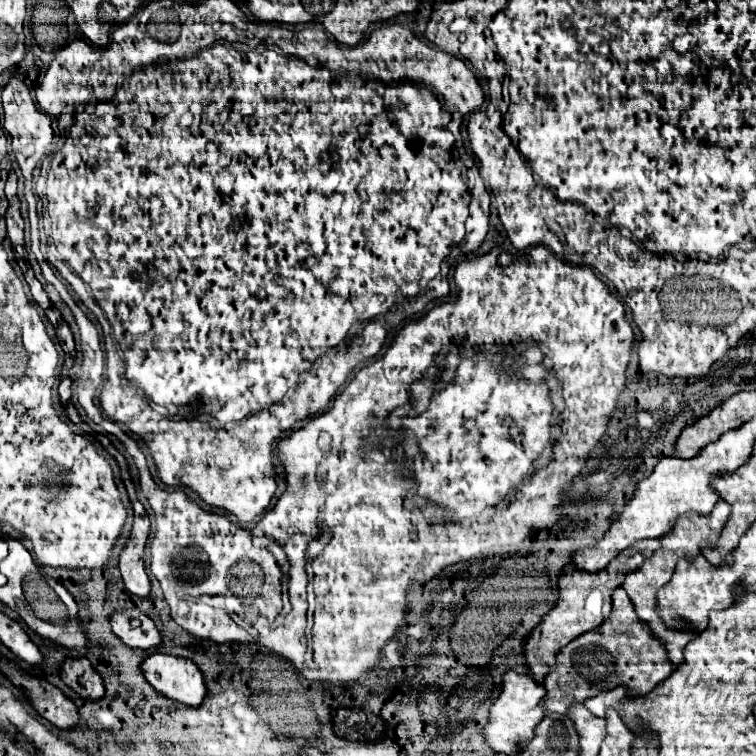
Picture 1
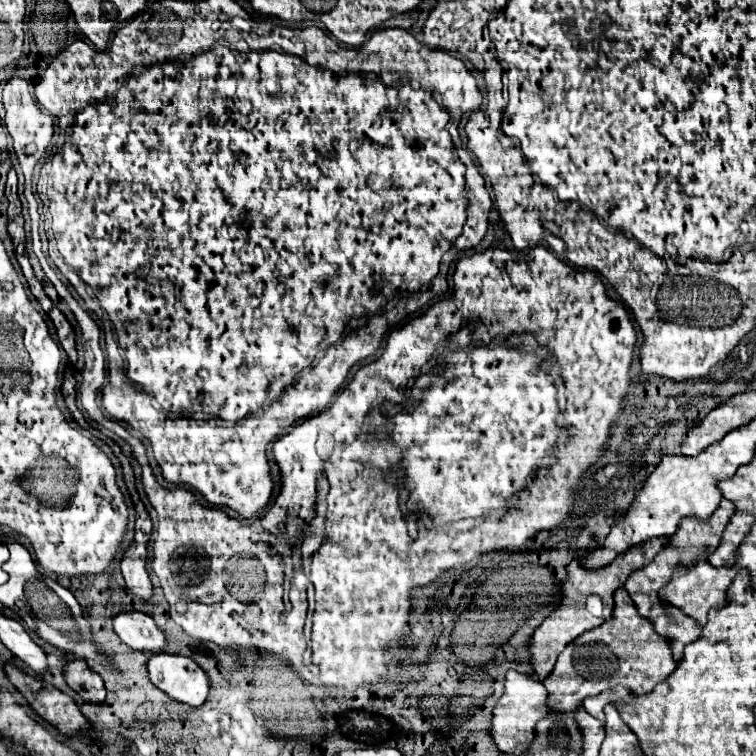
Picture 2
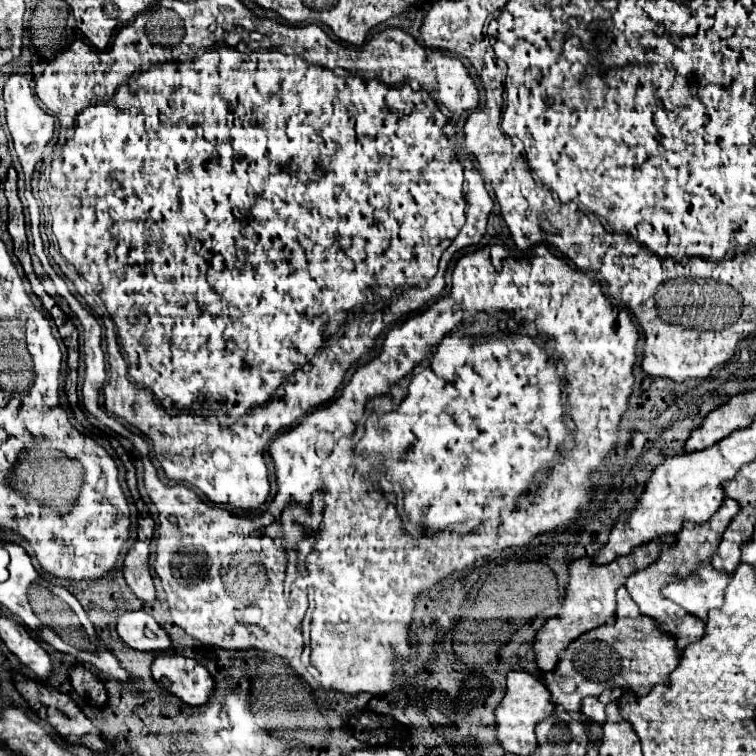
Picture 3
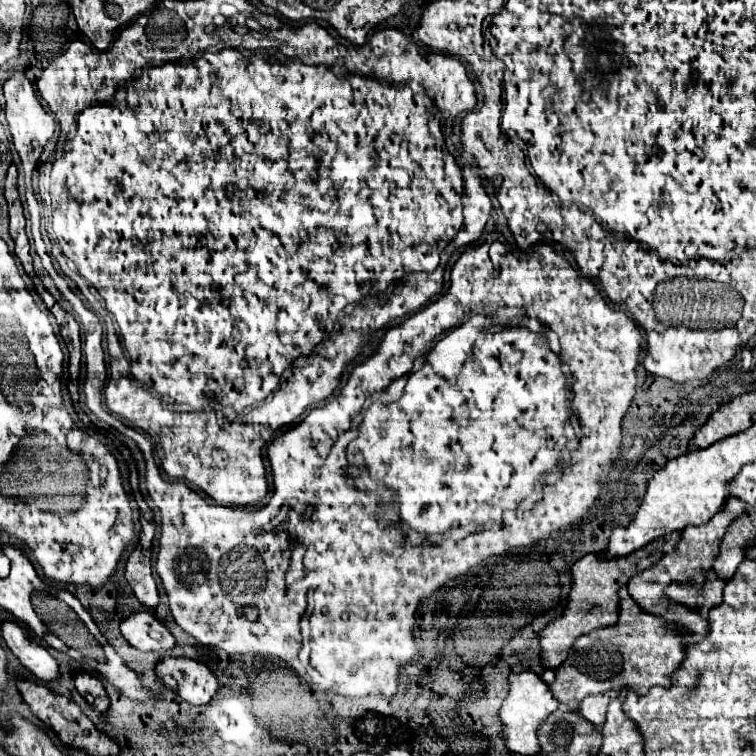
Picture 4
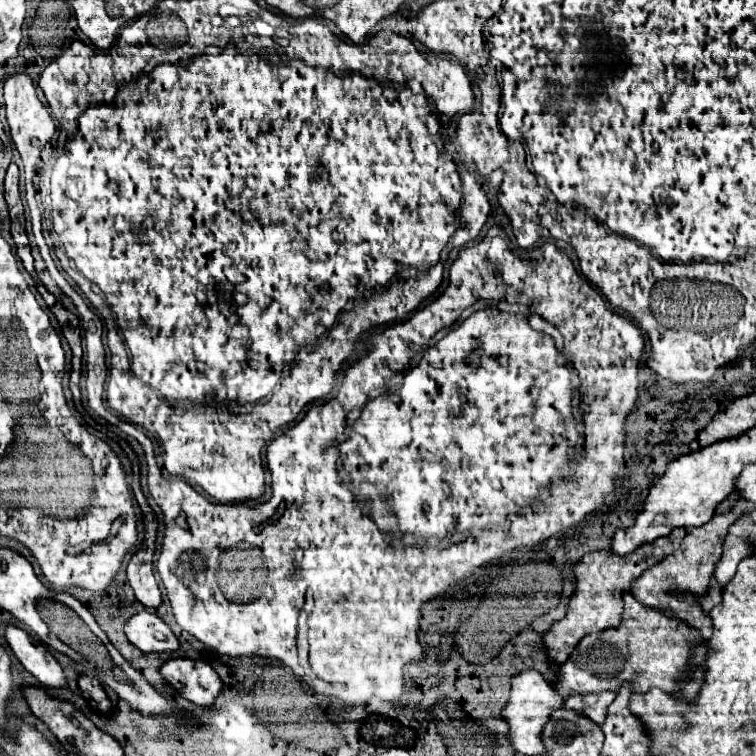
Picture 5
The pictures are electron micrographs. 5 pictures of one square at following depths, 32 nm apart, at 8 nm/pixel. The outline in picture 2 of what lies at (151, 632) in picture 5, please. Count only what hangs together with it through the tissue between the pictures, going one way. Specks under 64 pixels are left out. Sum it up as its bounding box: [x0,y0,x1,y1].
[114,612,166,652]

